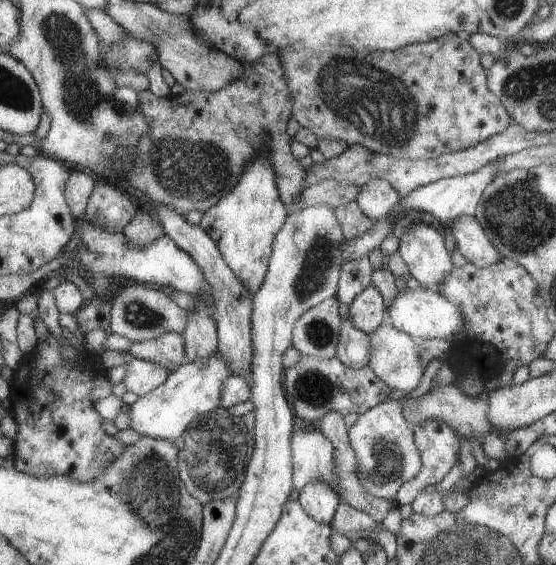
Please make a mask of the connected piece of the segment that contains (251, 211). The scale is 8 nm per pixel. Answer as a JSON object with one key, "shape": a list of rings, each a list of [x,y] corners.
{"shape":[[[260,151],[244,169],[243,178],[239,179],[235,188],[202,214],[199,226],[214,239],[231,270],[255,296],[269,272],[274,238],[281,232],[288,216],[289,212],[278,191],[274,167],[268,159],[268,151]]]}

